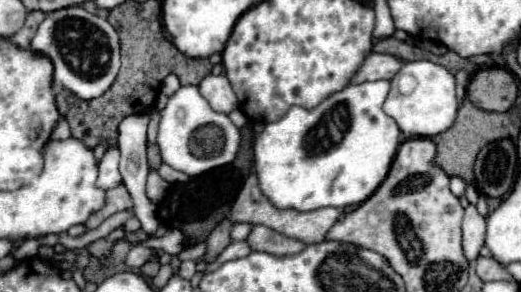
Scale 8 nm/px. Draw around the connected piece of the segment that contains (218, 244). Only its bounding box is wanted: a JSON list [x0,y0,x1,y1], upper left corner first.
[204,218,232,262]

